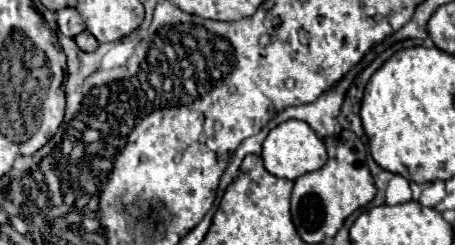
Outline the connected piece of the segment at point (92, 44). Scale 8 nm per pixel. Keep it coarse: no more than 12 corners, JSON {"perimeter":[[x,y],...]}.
{"perimeter":[[82,32],[74,40],[84,52],[94,52],[98,42],[90,32]]}

